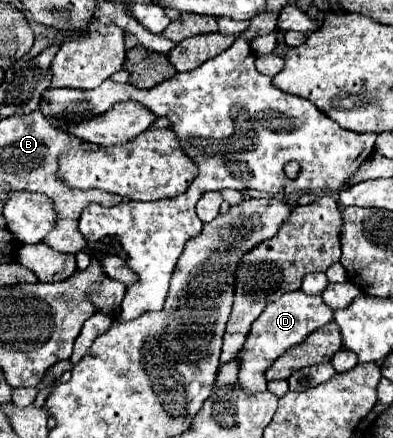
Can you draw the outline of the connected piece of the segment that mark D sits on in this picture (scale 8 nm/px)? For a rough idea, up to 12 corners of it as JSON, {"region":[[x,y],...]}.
{"region":[[283,294],[253,322],[239,386],[267,390],[267,368],[333,320],[323,298]]}

